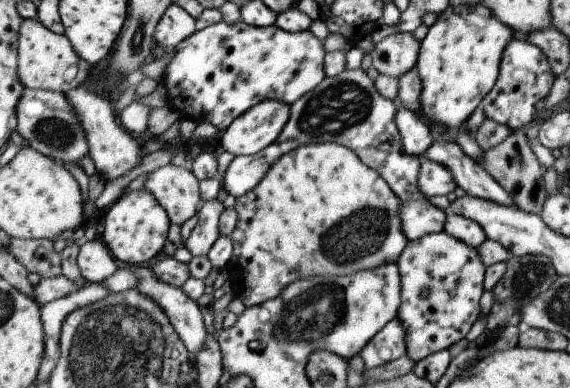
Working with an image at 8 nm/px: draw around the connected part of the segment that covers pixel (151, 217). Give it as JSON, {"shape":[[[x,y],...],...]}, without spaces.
{"shape":[[[147,188],[123,192],[122,195],[102,213],[102,216],[104,218],[104,231],[100,238],[112,249],[112,252],[122,265],[134,267],[141,265],[141,263],[147,263],[147,261],[151,261],[157,253],[165,251],[165,247],[167,247],[169,243],[168,235],[170,234],[173,223],[164,205],[161,205],[161,202],[153,193],[149,192]]]}

